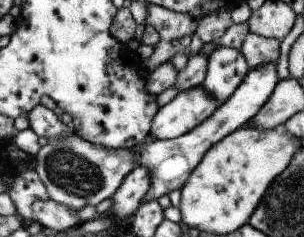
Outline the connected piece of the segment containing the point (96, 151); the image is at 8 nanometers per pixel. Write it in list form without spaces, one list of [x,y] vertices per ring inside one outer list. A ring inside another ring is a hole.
[[[75,134],[58,140],[49,138],[33,157],[36,160],[34,169],[53,201],[80,210],[85,205],[97,205],[112,197],[125,175],[136,166],[134,154],[140,145],[111,149],[93,145]]]

